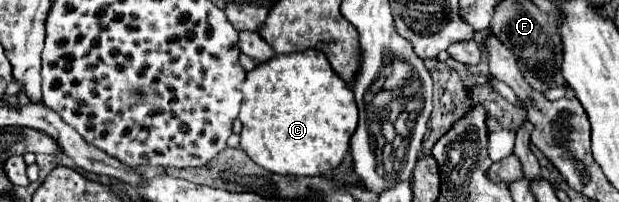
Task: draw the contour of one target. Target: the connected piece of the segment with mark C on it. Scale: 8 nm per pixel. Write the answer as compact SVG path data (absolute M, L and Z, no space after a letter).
M308 49L306 53L274 55L262 65L258 63L252 71L248 71L242 93L244 99L240 105L240 121L244 127L240 133L240 145L254 163L280 175L326 175L342 163L350 137L356 131L358 109L352 89L332 71L330 61L322 51Z

